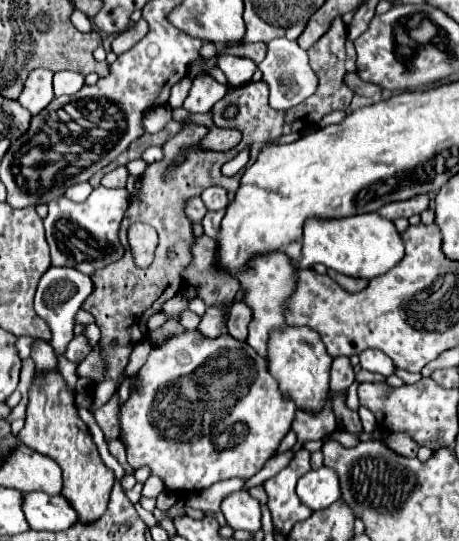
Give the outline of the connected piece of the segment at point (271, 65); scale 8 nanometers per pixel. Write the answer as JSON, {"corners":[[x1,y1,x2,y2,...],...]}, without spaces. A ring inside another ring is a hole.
{"corners":[[290,39,270,41,268,43,268,55,258,65,258,69,262,71,262,79,270,85,270,105,274,109,280,109,280,111,286,111,286,109,302,103,306,97,310,97,310,93,314,93,314,89,318,85,318,77,310,69,308,55,298,45,298,41,290,41]]}

